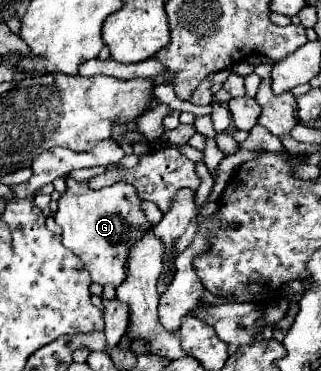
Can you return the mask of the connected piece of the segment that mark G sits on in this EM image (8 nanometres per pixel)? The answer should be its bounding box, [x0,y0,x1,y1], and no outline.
[53,178,153,286]

